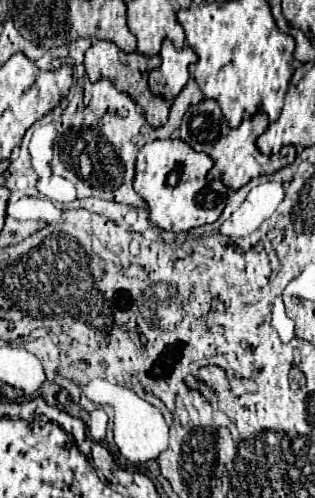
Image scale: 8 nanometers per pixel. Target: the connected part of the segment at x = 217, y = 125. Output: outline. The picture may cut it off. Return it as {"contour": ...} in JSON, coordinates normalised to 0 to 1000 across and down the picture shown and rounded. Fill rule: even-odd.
{"contour":[[[641,201],[641,205],[603,213],[603,221],[590,221],[590,229],[578,237],[578,253],[571,253],[571,277],[584,285],[597,285],[622,305],[654,305],[679,321],[673,357],[698,357],[724,378],[756,382],[775,369],[787,369],[800,357],[851,351],[838,345],[838,329],[857,329],[857,321],[870,321],[883,313],[883,307],[838,313],[813,293],[819,273],[844,257],[851,257],[844,229],[813,229],[806,237],[775,241],[756,257],[730,257],[698,221],[698,209],[686,201]]]}

